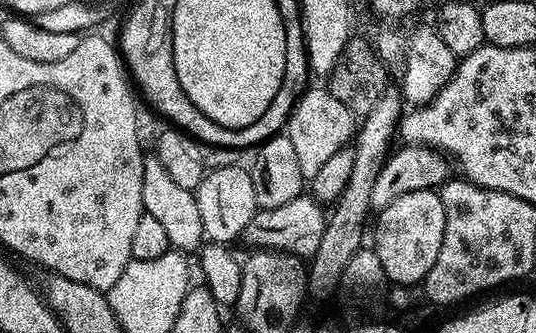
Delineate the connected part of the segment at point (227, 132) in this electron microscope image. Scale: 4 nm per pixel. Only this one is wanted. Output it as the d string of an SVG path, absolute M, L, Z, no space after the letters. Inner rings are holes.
M289 28L286 32L286 68L284 69L284 79L278 88L278 96L274 96L270 108L266 108L266 112L262 112L262 116L258 121L241 130L235 130L234 128L222 128L222 124L214 124L214 120L210 120L210 116L202 116L202 112L198 112L198 108L194 108L194 100L190 100L190 96L186 96L186 92L182 92L182 84L178 84L178 72L174 72L174 52L172 50L169 54L127 54L122 61L127 73L130 75L131 81L134 83L135 89L138 91L139 97L141 99L144 97L148 101L149 108L157 110L168 121L165 123L171 124L175 129L181 130L183 134L189 134L197 143L224 146L226 149L240 149L248 146L256 148L259 147L261 142L267 142L275 134L281 133L287 127L288 118L296 106L296 99L306 89L304 81L307 80L308 76L310 77L304 32L300 28Z

